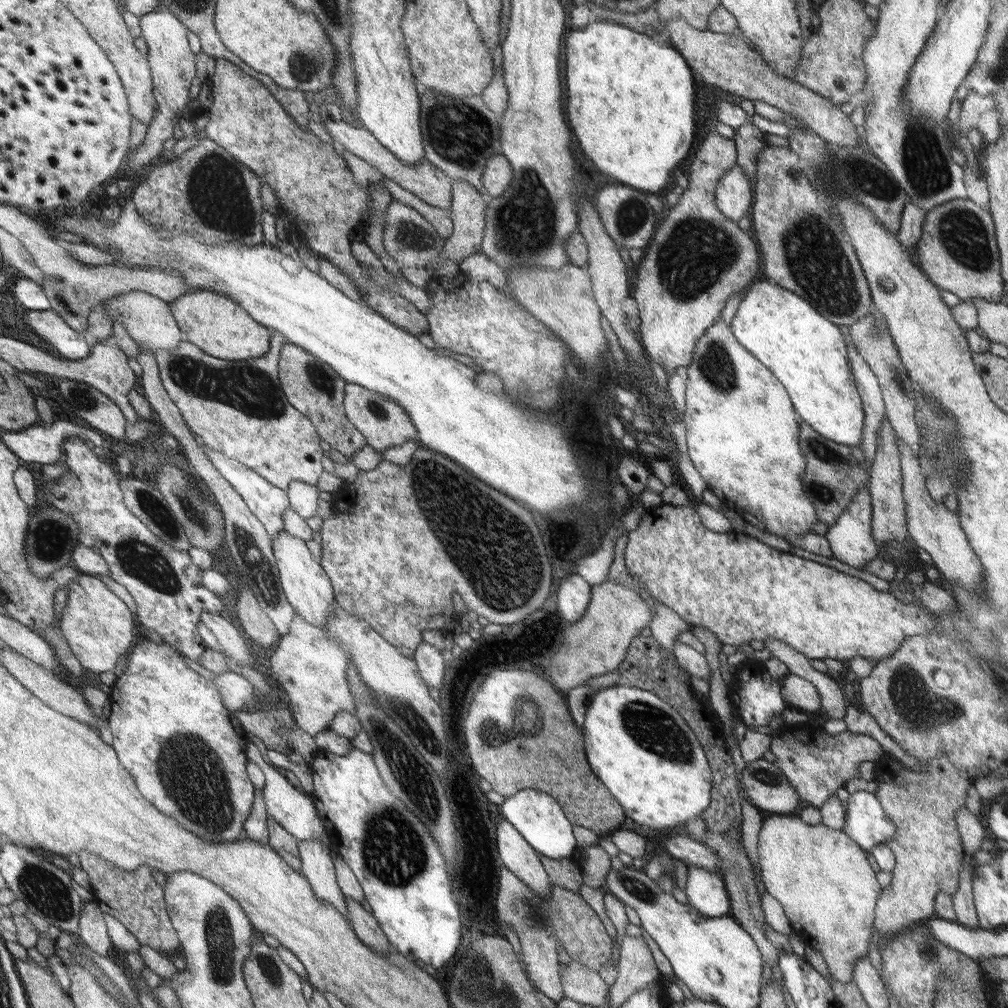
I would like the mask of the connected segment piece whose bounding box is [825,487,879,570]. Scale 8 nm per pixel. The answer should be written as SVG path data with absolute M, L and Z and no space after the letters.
M867 487L860 488L860 492L852 498L852 504L844 509L844 512L833 525L829 525L825 534L836 559L844 562L844 564L863 570L863 566L876 557L879 547L871 535L872 515L873 508L869 489Z

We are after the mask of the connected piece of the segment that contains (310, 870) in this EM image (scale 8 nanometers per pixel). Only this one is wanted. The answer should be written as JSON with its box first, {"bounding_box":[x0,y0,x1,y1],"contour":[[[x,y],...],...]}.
{"bounding_box":[299,840,348,918],"contour":[[[304,840],[299,844],[300,860],[302,862],[302,874],[311,884],[316,898],[324,900],[328,904],[336,907],[344,918],[348,918],[347,900],[336,884],[336,874],[334,874],[334,864],[330,858],[327,841]]]}

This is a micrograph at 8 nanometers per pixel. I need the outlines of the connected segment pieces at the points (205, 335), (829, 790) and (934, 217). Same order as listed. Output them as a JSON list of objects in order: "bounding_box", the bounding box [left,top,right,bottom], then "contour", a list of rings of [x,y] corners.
[{"bounding_box":[169,290,271,362],"contour":[[[195,290],[177,298],[169,305],[184,338],[214,358],[228,362],[245,361],[248,358],[260,358],[271,349],[270,329],[256,322],[248,311],[220,292]]]},{"bounding_box":[769,723,885,808],"contour":[[[809,723],[802,726],[784,726],[772,734],[769,746],[774,754],[774,763],[787,775],[787,782],[799,794],[801,804],[820,808],[831,797],[836,797],[838,788],[845,788],[852,778],[860,776],[858,766],[862,762],[877,763],[885,755],[880,743],[870,735],[843,731],[829,735],[818,726]]]},{"bounding_box":[915,199,1006,303],"contour":[[[954,199],[926,212],[915,255],[928,278],[931,278],[932,282],[935,282],[936,286],[941,286],[943,290],[959,295],[962,302],[970,302],[973,298],[983,298],[990,302],[1000,303],[1006,296],[994,219],[989,210],[984,210],[970,199]]]}]

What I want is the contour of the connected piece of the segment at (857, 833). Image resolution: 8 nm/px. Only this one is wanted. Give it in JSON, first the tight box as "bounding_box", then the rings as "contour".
{"bounding_box":[842,790,896,853],"contour":[[[864,790],[851,794],[847,807],[847,824],[842,831],[858,846],[870,853],[874,846],[886,843],[896,835],[894,828],[894,822],[875,794]]]}

